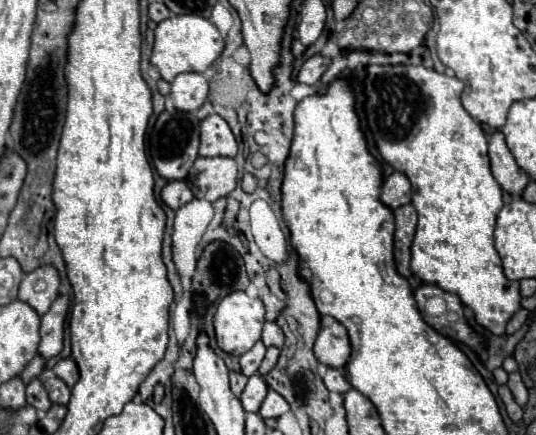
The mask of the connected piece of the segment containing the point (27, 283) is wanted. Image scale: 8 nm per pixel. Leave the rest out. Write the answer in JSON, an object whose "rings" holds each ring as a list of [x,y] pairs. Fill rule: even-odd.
{"rings":[[[39,266],[25,274],[19,286],[19,300],[31,304],[39,314],[45,314],[59,296],[59,272],[53,266]]]}

